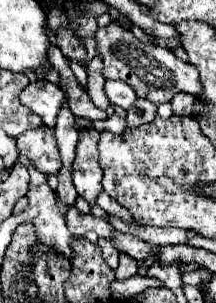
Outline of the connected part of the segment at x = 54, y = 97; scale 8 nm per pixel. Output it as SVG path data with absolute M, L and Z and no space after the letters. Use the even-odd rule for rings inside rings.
M37 80L29 84L19 98L31 112L41 116L45 126L53 128L61 102L65 100L65 92L59 86L51 84L49 80Z

